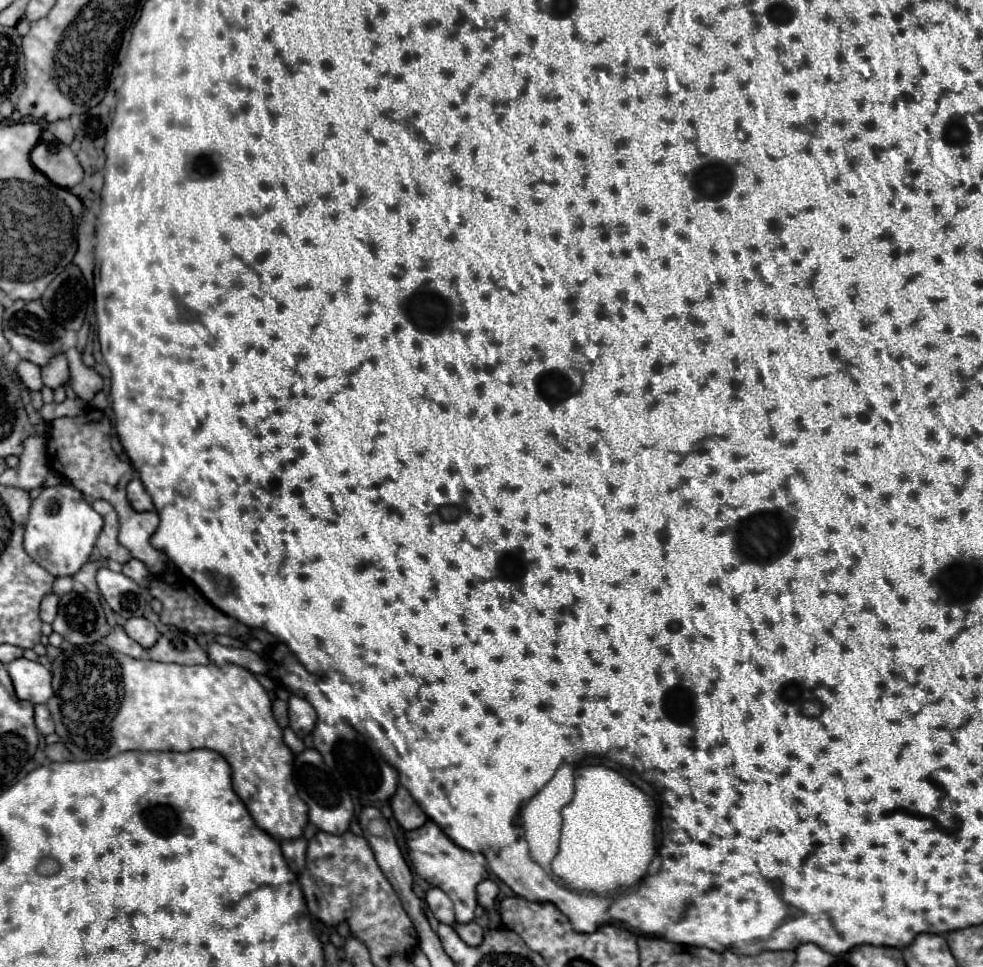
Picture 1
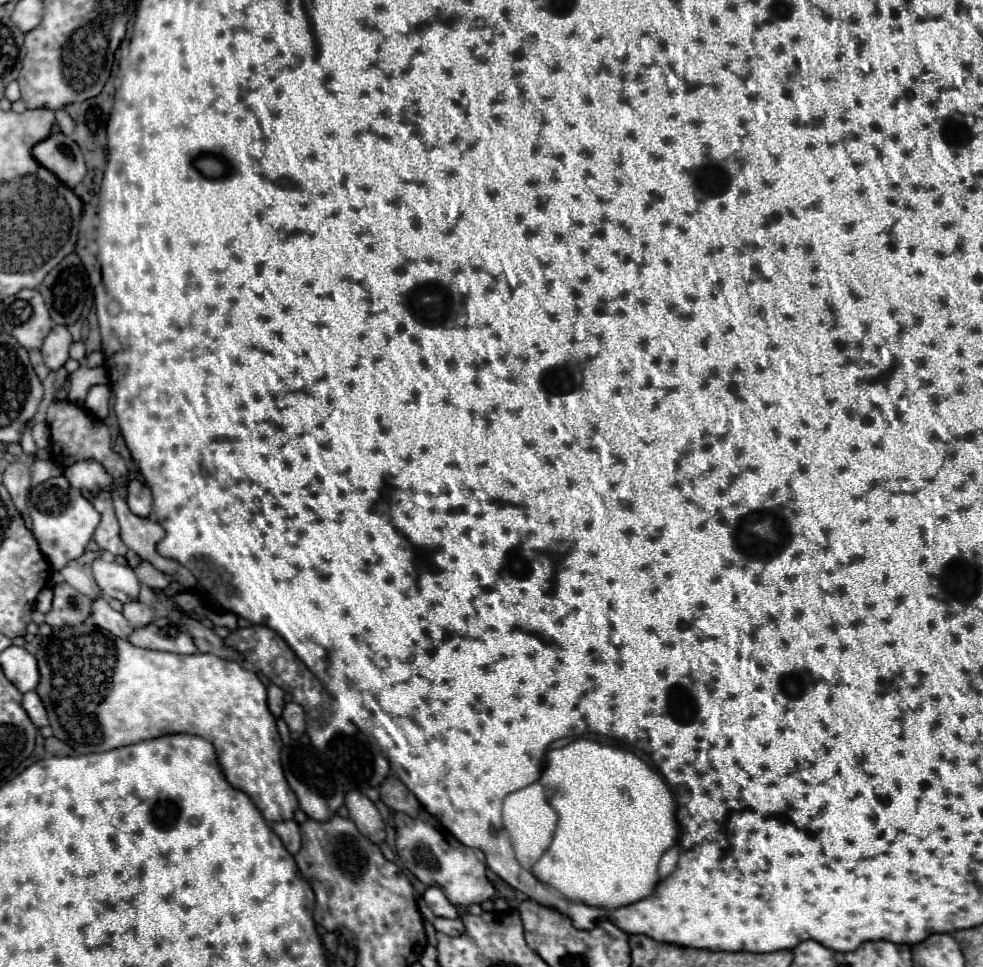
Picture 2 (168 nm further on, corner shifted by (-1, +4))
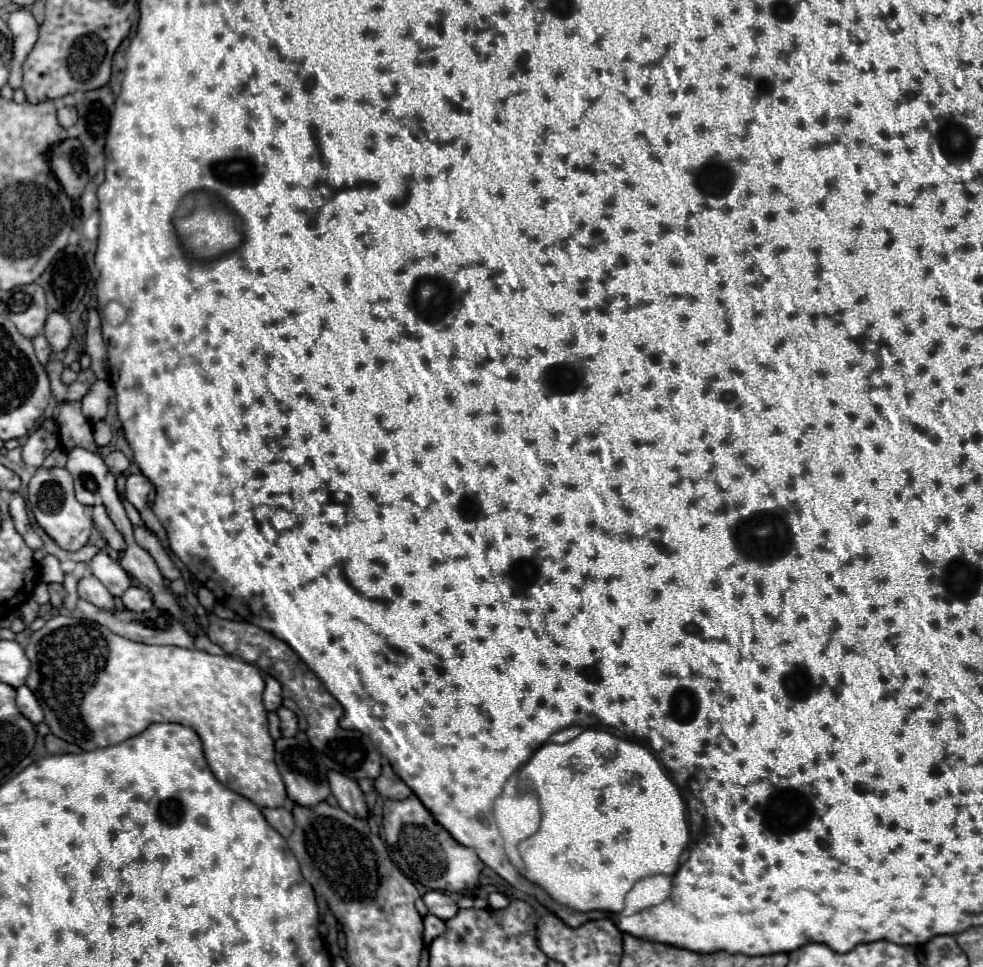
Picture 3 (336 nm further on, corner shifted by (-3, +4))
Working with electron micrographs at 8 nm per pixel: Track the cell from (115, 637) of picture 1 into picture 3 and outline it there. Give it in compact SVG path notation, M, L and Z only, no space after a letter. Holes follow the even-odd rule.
M96 577L82 579L78 583L78 595L80 595L80 599L96 605L102 611L114 613L114 597L108 593L108 589Z

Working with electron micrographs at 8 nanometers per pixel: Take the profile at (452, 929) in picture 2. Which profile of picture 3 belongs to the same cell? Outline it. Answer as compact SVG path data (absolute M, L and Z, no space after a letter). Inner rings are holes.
M426 915L424 917L424 943L430 945L432 939L436 939L438 935L442 935L446 931L446 923L434 915Z

